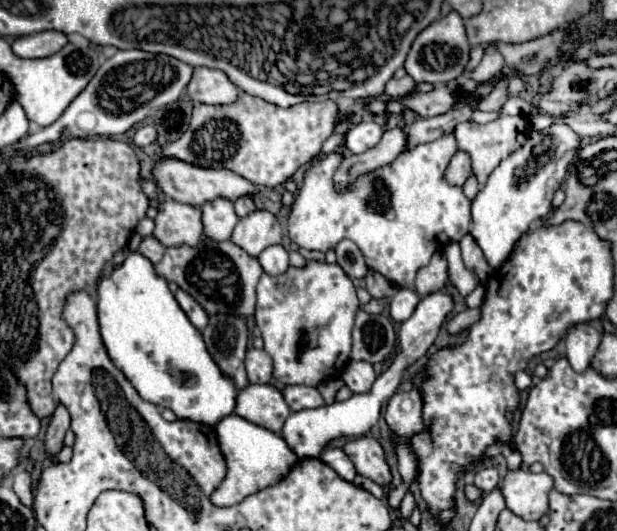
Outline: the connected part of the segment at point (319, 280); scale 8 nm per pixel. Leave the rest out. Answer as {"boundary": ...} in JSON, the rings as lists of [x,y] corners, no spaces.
{"boundary":[[[310,261],[302,269],[290,267],[284,275],[270,277],[262,275],[258,283],[258,305],[256,305],[256,325],[264,339],[264,351],[274,361],[274,379],[282,385],[310,385],[318,387],[328,377],[334,377],[342,371],[342,367],[350,359],[352,337],[350,331],[354,327],[354,315],[360,309],[360,301],[356,297],[356,287],[352,279],[338,267],[326,261]]]}

